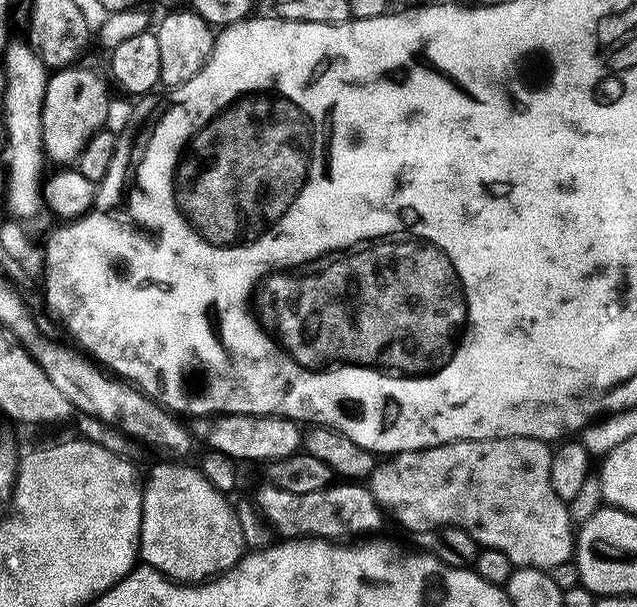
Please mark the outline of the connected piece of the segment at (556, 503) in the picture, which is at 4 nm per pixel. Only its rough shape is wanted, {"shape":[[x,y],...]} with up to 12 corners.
{"shape":[[533,437],[451,441],[372,470],[424,535],[453,525],[514,567],[573,560]]}

